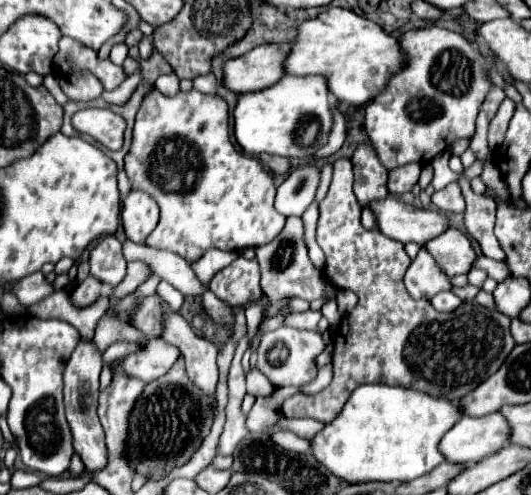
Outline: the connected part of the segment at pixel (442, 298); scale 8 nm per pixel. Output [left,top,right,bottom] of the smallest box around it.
[431,291,461,311]

